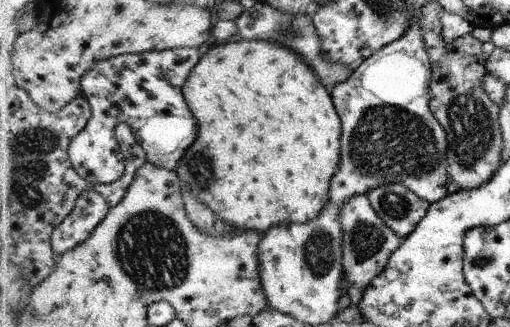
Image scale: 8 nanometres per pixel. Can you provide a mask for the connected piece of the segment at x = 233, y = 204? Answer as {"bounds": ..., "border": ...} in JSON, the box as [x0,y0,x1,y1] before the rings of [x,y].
{"bounds":[178,39,343,234],"border":[[[242,39],[239,42],[218,45],[204,53],[203,60],[195,68],[191,80],[185,87],[185,94],[192,112],[200,124],[200,136],[196,140],[196,144],[184,156],[184,162],[178,170],[179,175],[188,182],[194,196],[198,196],[204,204],[208,204],[216,212],[218,219],[234,224],[236,230],[256,230],[256,232],[263,234],[271,230],[272,226],[290,224],[290,222],[298,222],[298,224],[310,222],[320,214],[320,210],[328,202],[332,176],[340,167],[340,134],[343,134],[343,124],[340,124],[339,113],[335,109],[331,94],[325,86],[320,84],[320,78],[316,78],[312,68],[306,66],[306,62],[302,62],[298,52],[292,52],[290,48],[284,48],[276,42],[266,42],[266,40],[264,42],[260,42],[260,40],[250,42],[250,40]]]}

